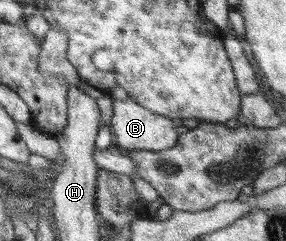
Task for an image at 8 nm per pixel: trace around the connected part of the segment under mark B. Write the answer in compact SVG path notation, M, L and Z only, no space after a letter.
M89 84L83 85L80 89L85 93L85 95L89 95L89 97L95 99L95 101L97 101L99 98L111 98L114 113L111 117L109 125L110 130L114 134L114 145L123 147L129 151L160 151L175 146L181 129L175 127L171 118L167 118L161 114L155 114L154 112L143 108L143 106L135 103L135 101L133 101L129 95L125 102L120 102L112 97L112 92L97 90Z

